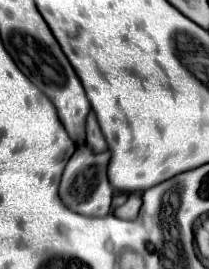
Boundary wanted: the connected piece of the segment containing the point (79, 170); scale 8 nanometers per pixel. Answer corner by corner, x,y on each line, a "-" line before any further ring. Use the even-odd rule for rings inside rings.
78,145
74,155
70,157
70,161
66,163
62,181
60,181
60,189
58,195
62,199
62,203
80,213
80,215
88,215
88,217
104,217
110,213
110,201
112,201
112,187
108,183
106,177
106,167
110,161
110,153
92,153
92,149
88,145

